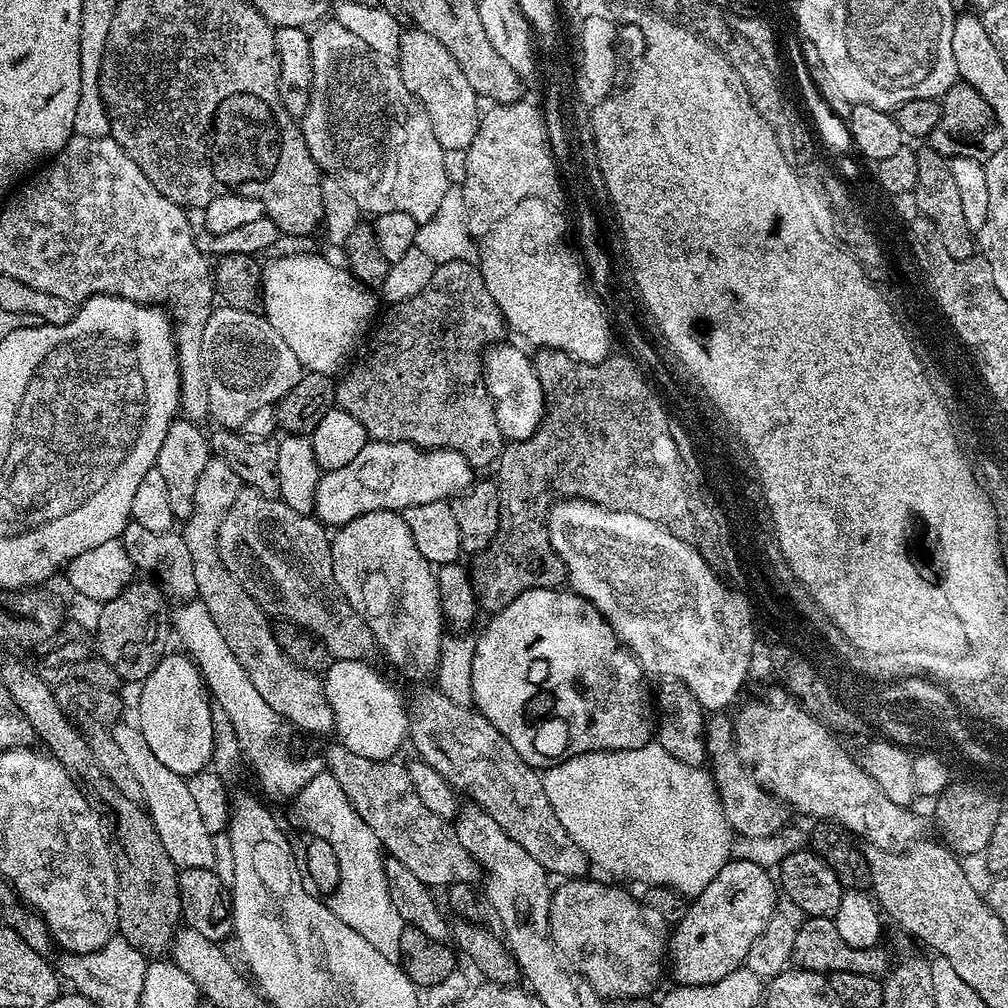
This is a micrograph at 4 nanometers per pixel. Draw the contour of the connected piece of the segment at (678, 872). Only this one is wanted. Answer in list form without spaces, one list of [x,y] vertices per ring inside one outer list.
[[[658,742],[634,750],[569,756],[553,763],[542,779],[552,812],[566,834],[570,834],[595,867],[597,864],[604,872],[616,872],[617,881],[637,880],[640,884],[653,884],[656,890],[673,888],[687,898],[694,898],[729,862],[734,834],[725,817],[713,773],[699,765],[678,762],[678,758]]]

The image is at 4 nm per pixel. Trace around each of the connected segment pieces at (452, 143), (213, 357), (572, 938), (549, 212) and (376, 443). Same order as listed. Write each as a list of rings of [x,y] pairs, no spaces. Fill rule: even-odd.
[[[404,30],[400,34],[398,67],[402,82],[406,82],[406,90],[414,93],[426,110],[434,138],[438,138],[438,146],[442,146],[448,154],[463,153],[478,134],[482,115],[481,97],[476,95],[474,86],[470,86],[466,74],[462,74],[462,66],[458,66],[454,54],[450,54],[438,38],[419,30],[411,31]]]
[[[216,306],[206,322],[206,330],[202,330],[202,374],[206,376],[206,394],[210,394],[209,417],[213,421],[216,419],[221,429],[240,430],[254,410],[262,410],[262,406],[274,406],[285,394],[294,390],[302,369],[294,350],[290,350],[282,334],[270,326],[267,316],[260,312]]]
[[[568,878],[552,894],[548,915],[548,931],[555,951],[589,984],[601,998],[621,1000],[627,996],[648,996],[651,988],[666,972],[666,940],[644,921],[640,904],[627,892],[627,887],[615,883],[603,884],[593,878]]]
[[[526,198],[518,202],[510,214],[503,216],[485,231],[488,233],[484,241],[481,239],[478,244],[478,267],[486,282],[486,290],[490,290],[490,298],[498,302],[504,323],[509,329],[520,328],[525,336],[544,341],[551,348],[560,351],[568,348],[586,360],[599,360],[609,347],[607,325],[604,324],[599,305],[587,293],[587,288],[584,288],[587,279],[580,277],[580,268],[569,252],[569,221],[564,221],[563,214],[555,212],[552,206],[549,201],[538,198]]]
[[[372,440],[365,448],[358,450],[358,458],[354,458],[354,462],[346,462],[346,466],[338,466],[338,470],[321,475],[316,487],[314,516],[325,526],[339,526],[367,512],[403,510],[410,506],[422,506],[422,502],[448,500],[468,491],[473,483],[474,469],[461,452],[449,448],[419,448],[417,444],[406,442]]]

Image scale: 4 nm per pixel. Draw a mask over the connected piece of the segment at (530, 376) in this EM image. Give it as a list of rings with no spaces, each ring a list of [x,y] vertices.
[[[500,342],[487,349],[482,360],[482,379],[492,400],[492,409],[498,418],[498,426],[502,430],[505,441],[525,440],[540,429],[544,420],[544,391],[538,382],[538,374],[531,371],[520,352],[511,350],[510,342]]]

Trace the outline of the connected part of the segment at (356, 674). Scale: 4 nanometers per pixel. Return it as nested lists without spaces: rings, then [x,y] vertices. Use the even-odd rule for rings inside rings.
[[[333,659],[327,672],[323,673],[324,693],[330,702],[330,710],[334,721],[334,736],[346,750],[354,754],[362,754],[362,758],[371,760],[391,760],[403,744],[409,739],[408,710],[406,700],[396,693],[396,688],[380,672],[371,668],[371,663],[363,660]]]

